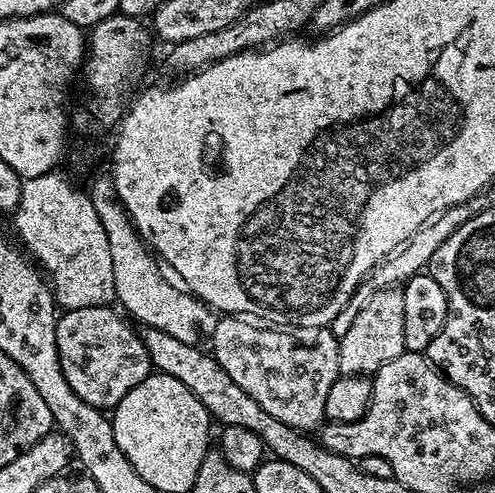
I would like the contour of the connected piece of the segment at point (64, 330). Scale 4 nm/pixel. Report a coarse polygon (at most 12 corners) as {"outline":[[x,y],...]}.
{"outline":[[106,304],[57,320],[67,384],[117,406],[151,373],[144,337]]}

